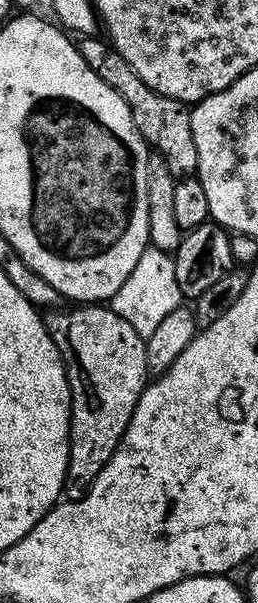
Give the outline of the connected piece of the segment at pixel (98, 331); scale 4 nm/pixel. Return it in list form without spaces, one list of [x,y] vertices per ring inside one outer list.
[[[88,302],[83,306],[64,307],[68,308],[47,313],[44,325],[68,369],[68,385],[72,391],[68,465],[62,496],[64,500],[81,500],[122,442],[134,406],[138,406],[138,398],[150,382],[150,373],[145,337],[140,336],[126,318],[118,318],[111,306]]]

